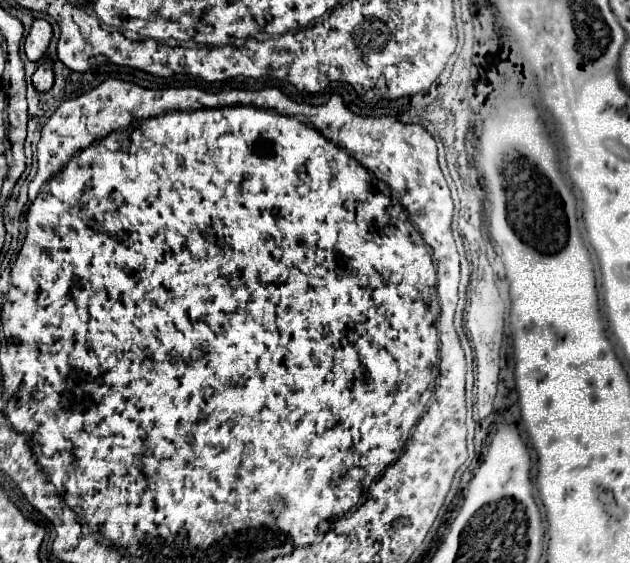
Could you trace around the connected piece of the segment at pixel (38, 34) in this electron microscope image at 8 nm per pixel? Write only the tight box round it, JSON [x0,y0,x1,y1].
[24,19,52,61]

